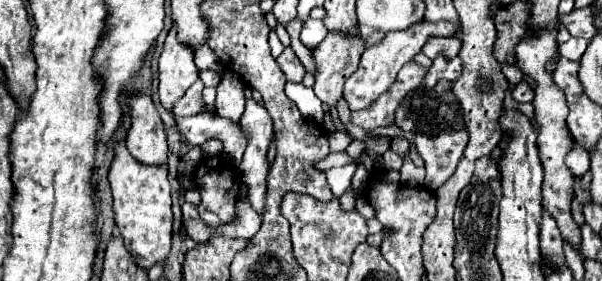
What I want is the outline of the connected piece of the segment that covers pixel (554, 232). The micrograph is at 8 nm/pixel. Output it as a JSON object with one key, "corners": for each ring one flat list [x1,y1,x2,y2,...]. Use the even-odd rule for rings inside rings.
{"corners":[[542,210,542,222,540,222,540,248,542,254,548,258,548,262,564,262,562,234,554,218,546,210]]}

